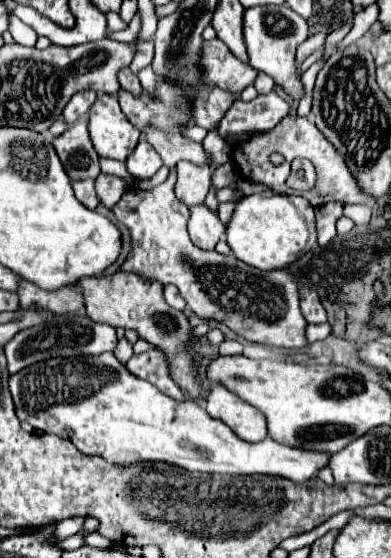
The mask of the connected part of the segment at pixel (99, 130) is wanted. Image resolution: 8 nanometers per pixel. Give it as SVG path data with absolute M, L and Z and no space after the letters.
M113 96L97 98L89 108L89 134L97 154L113 160L127 160L141 138Z

